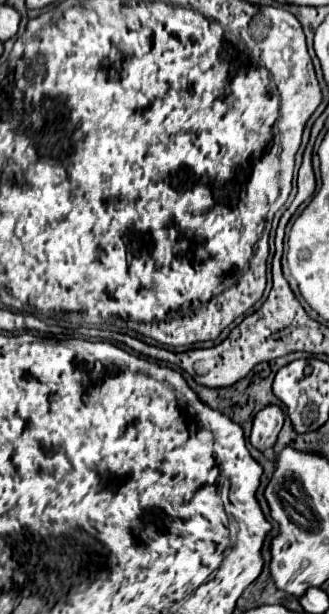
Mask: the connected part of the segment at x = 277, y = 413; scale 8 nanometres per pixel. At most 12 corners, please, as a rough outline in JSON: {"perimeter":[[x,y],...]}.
{"perimeter":[[265,406],[253,420],[249,442],[267,452],[283,428],[279,406]]}

